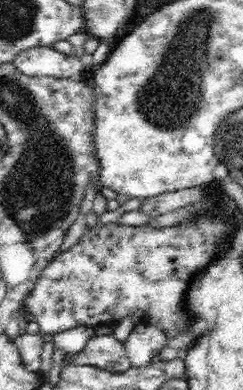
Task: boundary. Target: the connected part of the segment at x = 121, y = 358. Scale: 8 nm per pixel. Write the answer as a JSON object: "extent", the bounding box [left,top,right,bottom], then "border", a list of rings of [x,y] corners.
{"extent":[83,332,132,373],"border":[[[113,332],[108,335],[95,334],[83,351],[89,357],[89,365],[112,373],[129,370],[132,366],[125,343],[117,340]]]}

